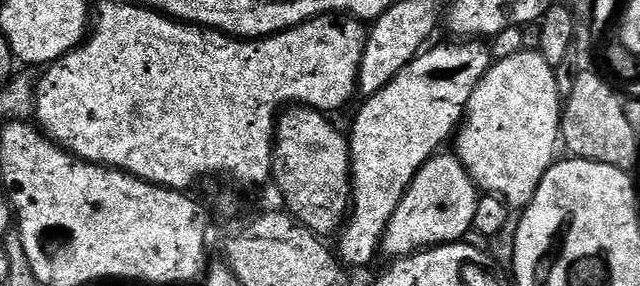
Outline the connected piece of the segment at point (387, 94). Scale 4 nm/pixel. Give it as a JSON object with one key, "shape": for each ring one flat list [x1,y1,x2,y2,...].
{"shape":[[449,42,453,43,445,43,442,47,430,46,421,51,381,92,364,100,365,104,353,123,353,135,351,131,348,136,351,156,351,210,336,240,340,262,346,268,365,267,379,255,381,238,385,235,395,209,399,209,399,201,403,201,405,190,411,185,415,173,419,173,422,165,444,148,441,146,448,139,450,142,451,136,465,118,465,109,471,101,475,85,479,85,481,78,490,69,491,51,484,42]]}

